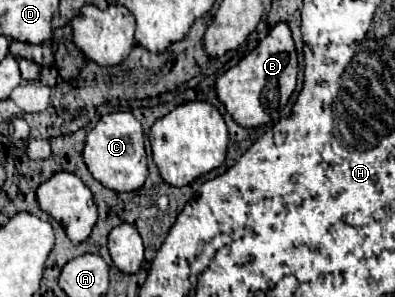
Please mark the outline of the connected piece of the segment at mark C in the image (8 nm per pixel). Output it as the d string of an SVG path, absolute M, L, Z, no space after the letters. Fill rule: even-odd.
M112 112L112 114L102 116L98 120L98 124L86 134L82 158L84 158L90 174L100 184L104 184L116 192L138 190L148 176L142 126L130 112Z

